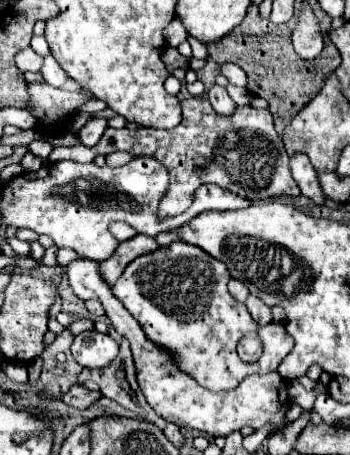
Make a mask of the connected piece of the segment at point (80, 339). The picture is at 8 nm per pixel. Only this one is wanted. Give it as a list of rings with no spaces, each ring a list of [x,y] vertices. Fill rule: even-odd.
[[[97,331],[79,333],[71,345],[71,353],[81,367],[97,369],[109,365],[119,351],[119,343]]]

